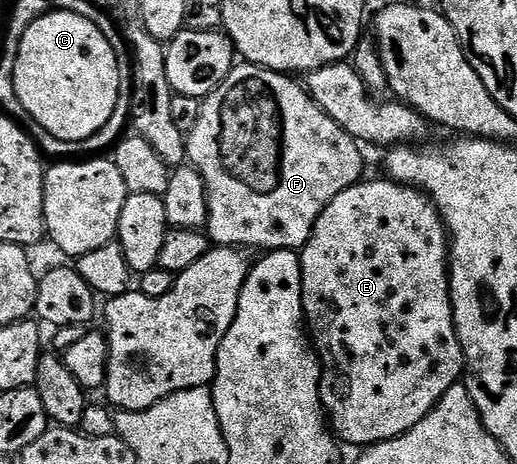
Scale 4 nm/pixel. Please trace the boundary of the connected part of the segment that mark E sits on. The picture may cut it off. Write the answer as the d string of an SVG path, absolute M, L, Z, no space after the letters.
M382 179L383 181L360 180L358 185L351 185L341 195L334 197L327 204L325 211L317 219L311 232L311 238L299 253L301 263L301 283L303 284L303 315L309 340L316 353L319 354L319 364L323 367L323 378L319 381L319 394L323 400L329 425L337 434L340 442L348 441L351 445L366 447L388 441L407 433L449 391L449 387L460 384L465 373L463 348L455 330L455 316L451 306L451 274L449 272L449 234L441 215L435 210L430 196L422 189L413 185L401 185L398 181Z

